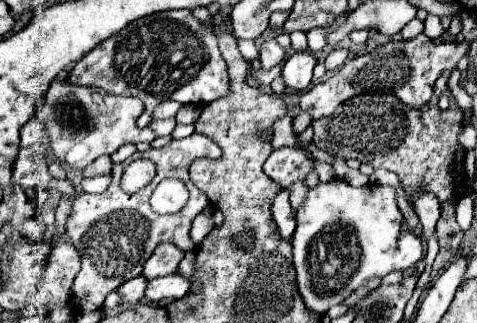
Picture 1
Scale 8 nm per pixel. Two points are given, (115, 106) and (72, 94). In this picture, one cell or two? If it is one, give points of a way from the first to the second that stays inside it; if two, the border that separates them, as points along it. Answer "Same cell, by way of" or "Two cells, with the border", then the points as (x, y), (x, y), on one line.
Same cell, by way of (91, 120)

